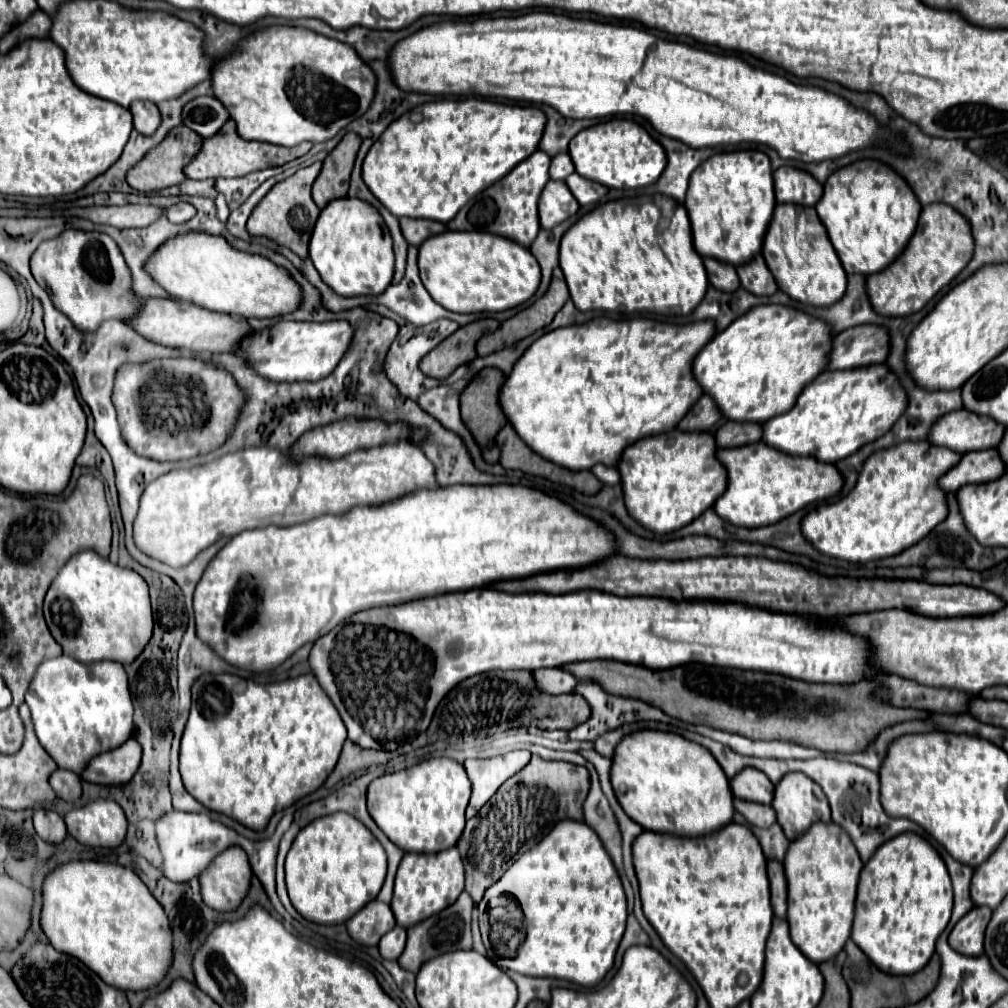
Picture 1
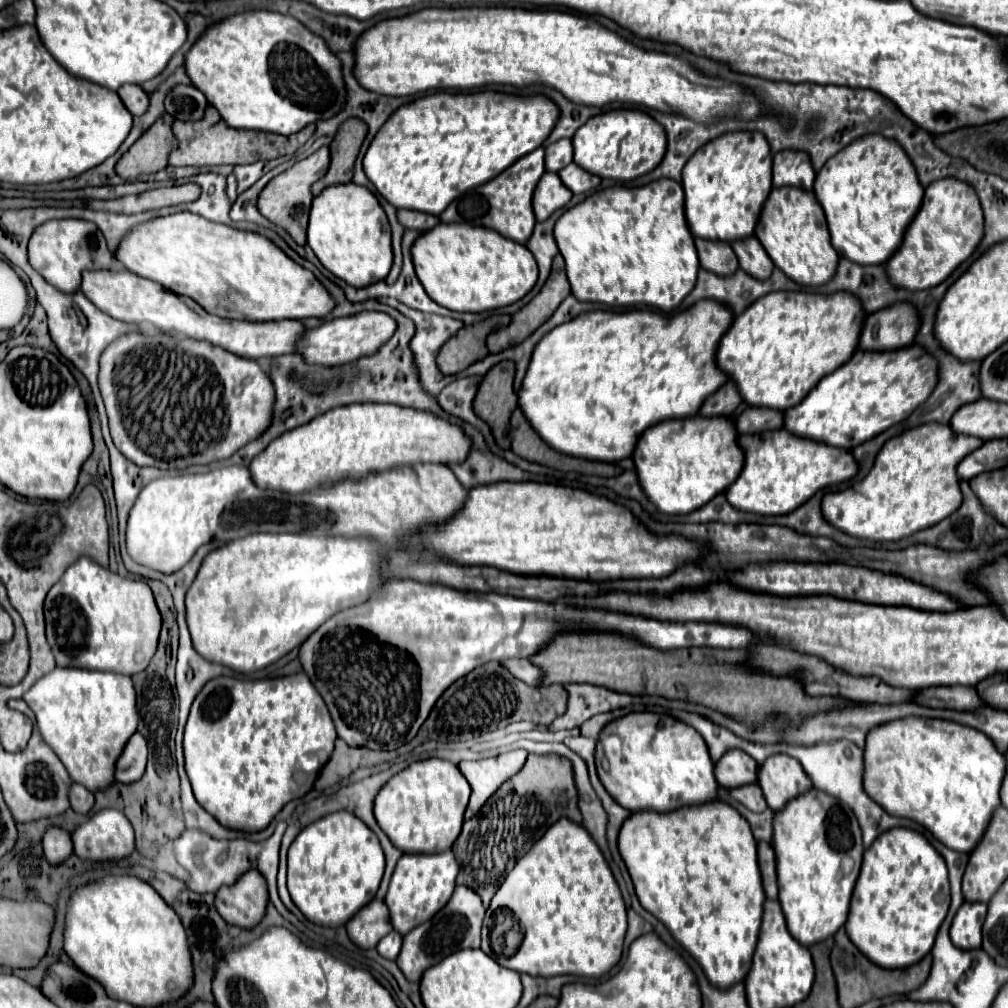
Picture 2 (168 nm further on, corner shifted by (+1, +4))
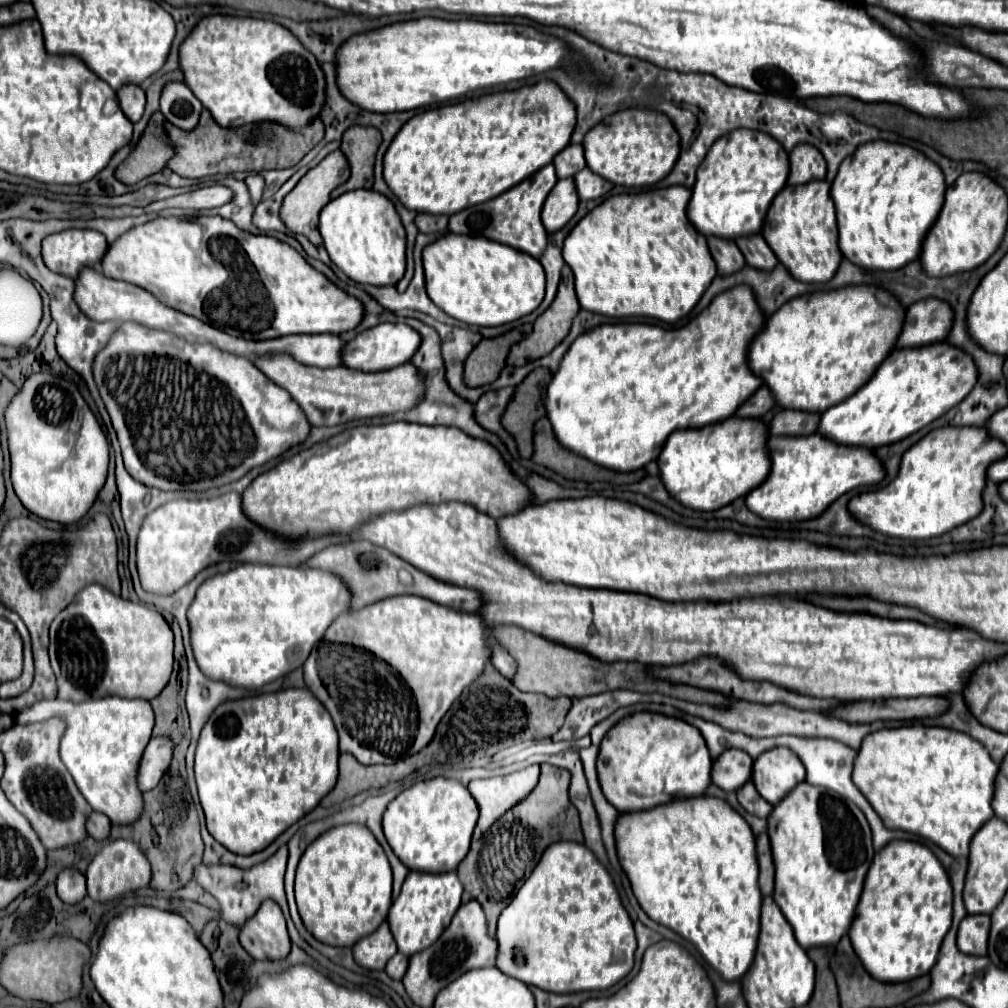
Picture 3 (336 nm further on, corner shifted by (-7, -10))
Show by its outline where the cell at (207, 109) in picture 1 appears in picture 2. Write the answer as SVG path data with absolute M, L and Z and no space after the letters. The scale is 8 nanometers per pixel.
M178 85L166 95L166 111L178 121L200 121L208 107L208 99L192 85Z

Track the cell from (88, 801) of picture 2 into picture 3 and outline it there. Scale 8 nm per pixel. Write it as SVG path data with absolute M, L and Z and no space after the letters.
M92 813L88 817L88 823L86 823L86 829L88 829L88 835L94 837L96 841L104 841L110 837L110 819L102 813Z

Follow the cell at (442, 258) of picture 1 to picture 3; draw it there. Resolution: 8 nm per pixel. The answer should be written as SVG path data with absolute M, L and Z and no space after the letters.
M444 233L424 249L424 273L428 297L450 317L468 325L498 327L532 313L544 299L544 269L540 261L524 251L490 241Z

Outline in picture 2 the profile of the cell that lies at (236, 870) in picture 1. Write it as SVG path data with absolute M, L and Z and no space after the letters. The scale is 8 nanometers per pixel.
M248 869L232 885L222 885L216 891L216 911L232 925L244 929L254 927L266 909L268 891L266 881L256 869Z

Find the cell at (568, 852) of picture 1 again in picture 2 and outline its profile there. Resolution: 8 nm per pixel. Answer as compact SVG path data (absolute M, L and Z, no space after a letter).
M570 819L556 821L516 863L494 893L488 917L500 907L510 909L524 931L514 955L506 957L492 949L486 951L506 969L536 977L602 977L620 961L626 935L626 905L622 893L590 833Z

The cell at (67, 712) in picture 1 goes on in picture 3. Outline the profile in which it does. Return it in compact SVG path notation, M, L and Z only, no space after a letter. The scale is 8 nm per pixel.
M102 697L82 703L46 699L16 715L16 723L36 723L50 717L62 717L66 731L60 743L60 757L72 773L80 793L90 807L104 813L114 825L132 825L144 813L142 791L138 789L138 765L152 737L154 711L146 699Z

